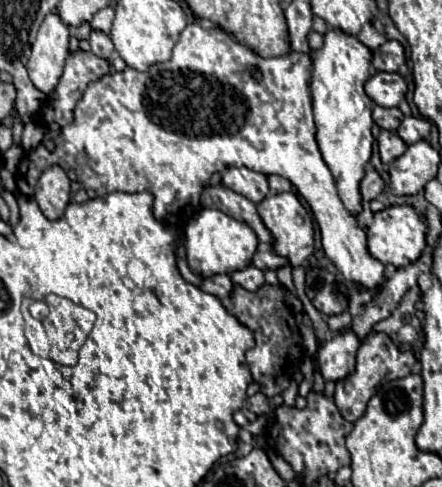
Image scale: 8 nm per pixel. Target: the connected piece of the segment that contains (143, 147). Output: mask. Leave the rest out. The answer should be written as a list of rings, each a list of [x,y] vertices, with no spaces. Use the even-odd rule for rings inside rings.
[[[192,23],[180,33],[180,41],[168,61],[154,63],[146,73],[126,67],[124,71],[102,75],[98,81],[92,81],[74,109],[72,123],[64,125],[54,137],[54,151],[48,151],[46,145],[40,143],[32,153],[22,157],[18,165],[20,189],[32,197],[42,171],[50,165],[60,165],[72,179],[76,175],[76,181],[80,179],[82,187],[94,191],[98,197],[112,191],[148,191],[154,195],[154,217],[164,225],[178,227],[182,211],[184,227],[186,221],[202,209],[200,193],[212,173],[222,173],[222,169],[234,167],[236,163],[264,175],[276,173],[286,177],[308,201],[322,233],[324,251],[342,271],[344,281],[356,281],[370,291],[378,289],[384,277],[384,265],[366,253],[366,233],[358,227],[356,217],[342,205],[332,173],[326,169],[322,153],[318,153],[318,143],[314,141],[310,61],[310,53],[264,59],[236,43],[222,29],[204,29],[198,23]],[[254,67],[262,69],[260,81],[254,79]],[[78,155],[82,155],[84,161],[78,163]]]

